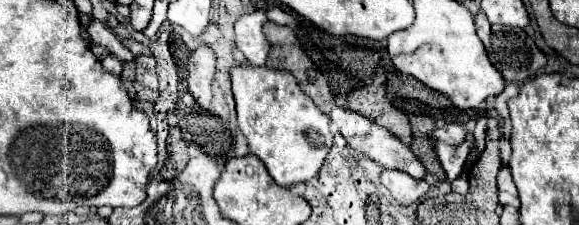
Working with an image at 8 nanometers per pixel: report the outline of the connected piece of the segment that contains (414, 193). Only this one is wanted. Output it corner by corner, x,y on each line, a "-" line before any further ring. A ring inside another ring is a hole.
383,171
379,179
401,205
411,205
429,191
427,181
417,181
403,171

